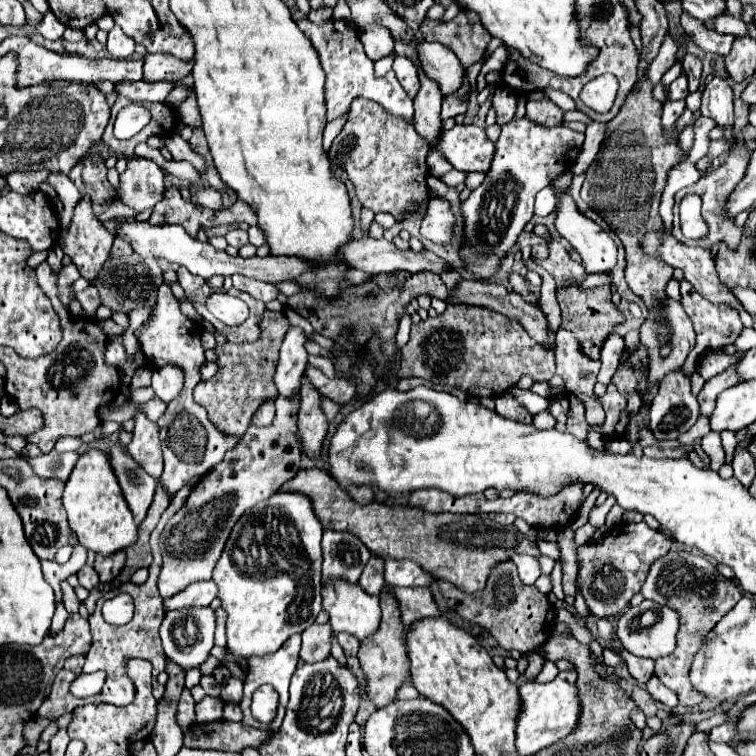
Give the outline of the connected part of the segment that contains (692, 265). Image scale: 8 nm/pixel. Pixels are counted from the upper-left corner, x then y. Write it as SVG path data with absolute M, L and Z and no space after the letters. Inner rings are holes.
M662 231L662 233L648 233L648 235L644 237L644 241L642 241L642 249L644 249L644 253L648 253L648 255L652 255L652 253L662 255L662 259L664 259L670 267L684 271L684 279L686 279L688 283L692 283L692 287L694 287L702 297L706 297L706 299L712 301L712 303L732 305L736 311L740 311L744 326L753 326L753 318L744 311L744 307L738 303L738 299L732 297L732 293L728 291L728 287L724 287L724 283L720 283L718 273L716 273L716 267L714 267L714 259L710 257L710 251L708 251L708 249L688 247L688 245L676 241L676 239L672 237L672 233L664 233L664 231Z

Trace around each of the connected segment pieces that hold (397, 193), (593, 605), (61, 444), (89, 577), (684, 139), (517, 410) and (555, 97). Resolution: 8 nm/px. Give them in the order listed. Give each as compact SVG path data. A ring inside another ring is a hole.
M354 101L350 109L350 117L342 127L340 135L334 139L330 147L330 159L344 167L350 181L356 187L356 195L362 207L372 209L374 213L386 211L396 217L396 221L420 219L426 213L428 205L428 165L426 155L430 147L416 133L414 125L398 119L384 107L372 101ZM412 203L422 203L422 209L416 215L404 215L404 209Z
M644 521L638 525L624 523L620 527L614 527L602 545L580 545L578 547L578 561L582 563L582 569L578 573L578 587L586 599L586 605L592 615L596 617L610 617L616 613L622 613L632 595L640 591L650 565L664 557L672 547L672 541L660 533L650 529Z
M68 436L60 438L55 443L54 449L58 452L76 451L80 445L81 441L79 438Z
M84 565L78 573L78 583L84 587L84 589L94 589L100 581L98 581L98 573L94 571L94 567L90 567L90 565Z
M700 111L694 113L692 123L688 123L688 125L682 129L682 133L680 133L680 149L682 149L684 155L688 155L690 149L692 149L692 127L694 127L694 121L696 121L698 117L700 117Z
M504 393L500 397L496 397L496 411L508 419L516 419L516 421L522 421L522 423L532 423L532 415L524 409L524 405L520 405L516 401L514 395Z
M546 89L544 92L547 97L564 112L576 109L574 100L567 94L554 89Z

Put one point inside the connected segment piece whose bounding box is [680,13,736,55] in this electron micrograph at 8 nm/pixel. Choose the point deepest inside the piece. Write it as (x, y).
(712, 41)

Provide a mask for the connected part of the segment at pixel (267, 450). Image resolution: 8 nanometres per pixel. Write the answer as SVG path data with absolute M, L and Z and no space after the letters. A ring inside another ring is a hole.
M276 399L276 417L268 427L250 425L238 447L228 451L216 467L212 467L200 481L192 487L190 497L184 507L168 521L160 537L160 547L164 553L164 565L158 579L158 589L162 599L168 599L194 581L206 581L212 577L212 569L220 559L224 543L240 519L242 513L252 509L258 501L274 495L288 479L292 479L300 469L300 443L296 439L296 411L300 399Z

